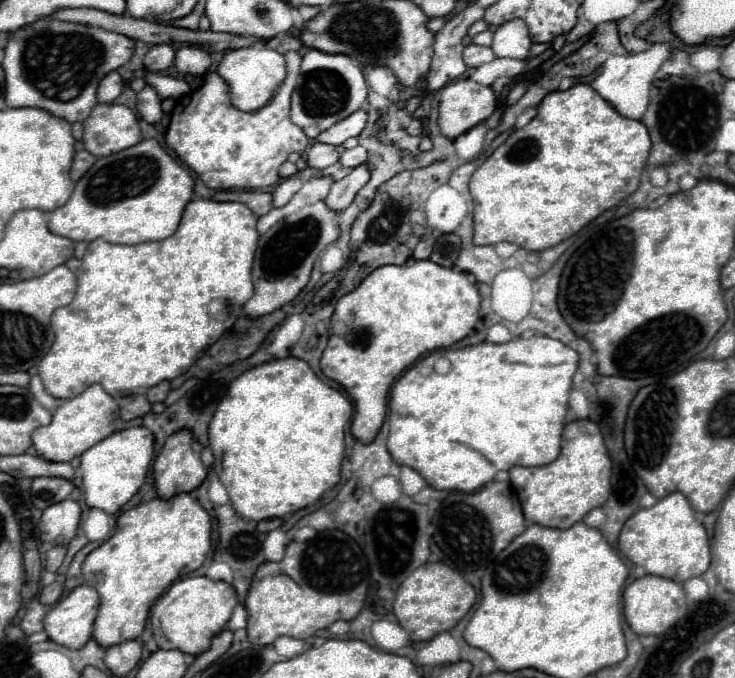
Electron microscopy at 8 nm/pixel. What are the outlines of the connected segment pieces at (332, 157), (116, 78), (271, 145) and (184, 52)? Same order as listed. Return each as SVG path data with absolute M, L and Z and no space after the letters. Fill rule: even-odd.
M312 143L312 147L308 147L308 151L306 151L308 167L314 167L314 169L326 169L326 167L334 165L338 159L340 159L340 153L332 145Z
M112 71L98 85L98 101L100 103L112 103L122 93L122 89L124 89L124 81L122 81L120 73Z
M298 51L286 53L288 75L280 85L276 97L254 113L244 113L232 107L228 89L218 73L206 73L204 85L192 91L184 101L180 99L172 109L172 121L166 133L166 143L176 155L212 189L254 189L268 187L280 181L278 167L290 153L302 153L310 139L290 121L290 95L294 91L302 55Z
M180 47L174 59L174 67L180 75L204 75L210 63L212 63L210 55L204 49L196 47Z

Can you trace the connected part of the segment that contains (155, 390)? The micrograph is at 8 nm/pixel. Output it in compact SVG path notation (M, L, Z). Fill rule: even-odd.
M162 381L162 383L154 385L152 389L148 389L146 397L148 397L150 403L158 403L158 401L164 401L168 393L170 393L170 383L168 381Z

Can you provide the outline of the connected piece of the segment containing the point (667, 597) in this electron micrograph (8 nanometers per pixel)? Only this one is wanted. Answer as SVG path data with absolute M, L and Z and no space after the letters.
M646 575L646 577L640 577L640 579L632 581L624 589L622 599L624 599L624 617L630 625L630 629L638 635L662 635L678 619L686 617L686 613L688 613L684 589L676 581L656 577L656 575Z

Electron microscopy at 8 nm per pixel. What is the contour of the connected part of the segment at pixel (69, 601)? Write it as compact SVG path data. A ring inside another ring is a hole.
M80 585L50 609L44 617L44 631L54 643L80 649L92 637L98 605L100 601L94 587Z

